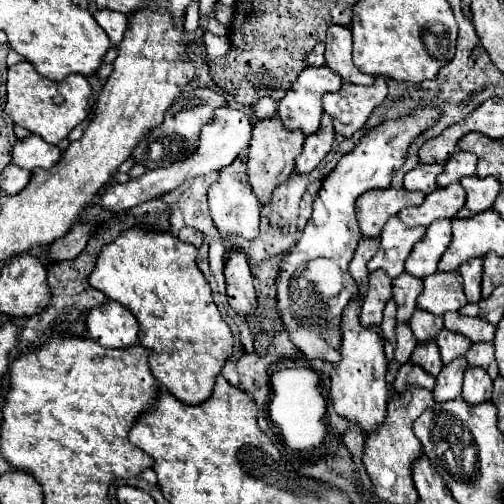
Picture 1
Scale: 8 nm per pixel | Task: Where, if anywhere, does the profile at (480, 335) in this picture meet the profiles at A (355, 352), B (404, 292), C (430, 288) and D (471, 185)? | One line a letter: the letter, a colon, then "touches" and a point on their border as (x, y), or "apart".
A: apart
B: apart
C: touches (450, 311)
D: apart

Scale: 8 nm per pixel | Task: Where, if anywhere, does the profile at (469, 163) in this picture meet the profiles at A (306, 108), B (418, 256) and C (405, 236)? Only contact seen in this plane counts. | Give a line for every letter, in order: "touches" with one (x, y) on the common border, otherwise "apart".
A: apart
B: apart
C: apart

